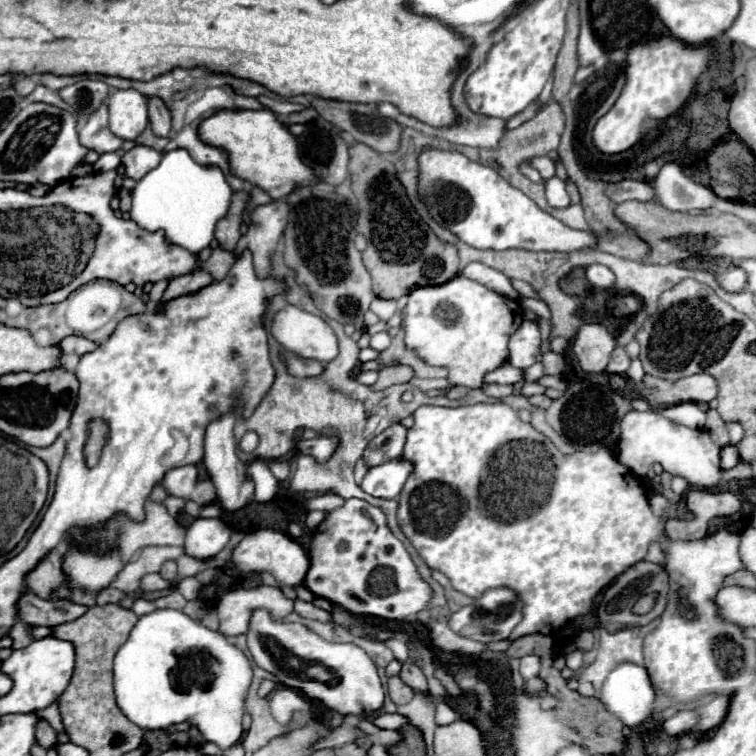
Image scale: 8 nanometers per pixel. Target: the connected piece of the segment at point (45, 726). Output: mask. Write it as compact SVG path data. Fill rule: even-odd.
M46 719L38 721L36 741L38 741L42 747L46 747L46 749L52 749L52 747L58 743L58 741L56 741L56 731L52 729L52 725L50 725Z

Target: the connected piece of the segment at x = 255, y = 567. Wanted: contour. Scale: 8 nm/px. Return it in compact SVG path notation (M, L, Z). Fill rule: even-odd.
M258 529L252 533L246 533L240 543L234 547L234 553L230 555L232 563L240 569L240 571L268 571L272 573L280 583L294 587L300 585L304 581L304 575L310 567L310 561L304 553L304 549L292 541L288 535L274 531L274 529Z

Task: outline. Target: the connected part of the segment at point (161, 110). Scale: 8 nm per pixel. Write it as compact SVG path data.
M158 97L148 99L148 119L156 137L168 137L170 133L170 111Z

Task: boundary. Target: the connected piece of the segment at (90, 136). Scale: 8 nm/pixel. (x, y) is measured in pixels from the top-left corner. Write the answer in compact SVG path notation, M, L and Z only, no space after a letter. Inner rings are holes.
M102 103L88 119L88 123L78 133L82 145L86 149L92 149L96 153L108 153L108 151L120 151L122 139L110 133L108 129L108 107Z

